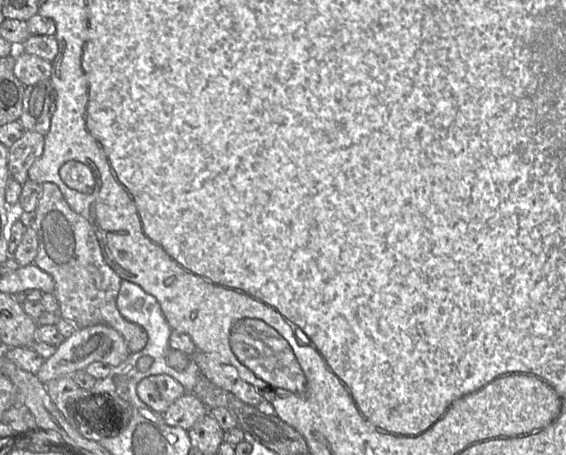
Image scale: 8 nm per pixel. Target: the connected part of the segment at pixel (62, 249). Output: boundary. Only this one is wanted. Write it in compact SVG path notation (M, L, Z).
M44 183L35 210L33 230L38 238L38 253L34 264L54 280L53 295L59 303L59 315L76 328L106 325L121 334L130 353L141 351L148 342L144 328L126 320L117 308L122 279L104 261L94 227L70 208L60 189Z

